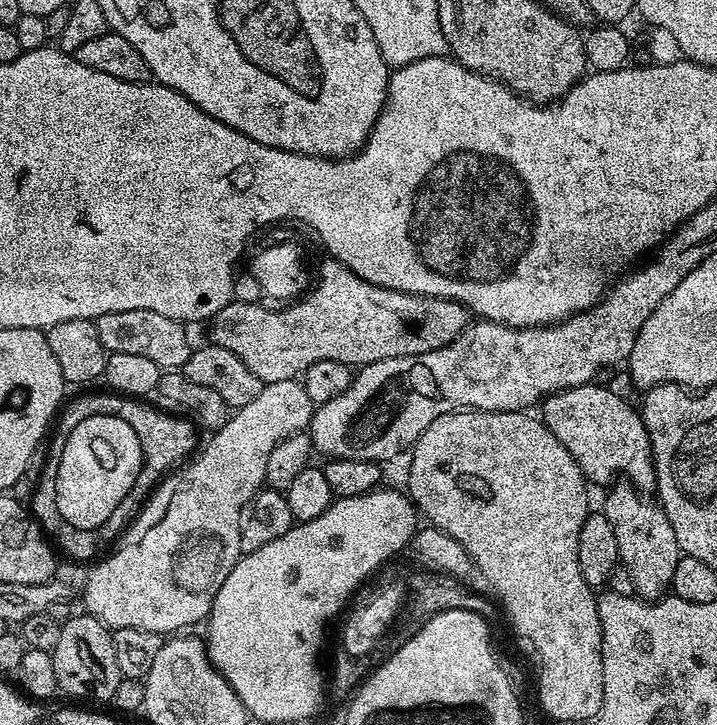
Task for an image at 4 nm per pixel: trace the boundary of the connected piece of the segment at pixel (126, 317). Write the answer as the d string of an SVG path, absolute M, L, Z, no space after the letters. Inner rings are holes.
M118 310L114 314L102 314L95 320L98 338L105 353L138 354L150 358L161 370L180 370L190 358L193 345L188 344L188 332L181 321L166 318L154 310Z

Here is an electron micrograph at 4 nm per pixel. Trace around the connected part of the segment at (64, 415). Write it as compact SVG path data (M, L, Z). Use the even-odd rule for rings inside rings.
M92 390L81 391L84 392L81 396L74 397L72 401L69 399L55 417L54 431L47 441L46 451L44 452L44 469L40 472L40 481L32 490L30 511L45 533L51 534L54 526L68 525L65 520L59 519L56 515L56 462L62 454L60 438L66 439L70 434L68 424L72 424L72 420L77 423L82 422L80 416L86 418L91 416L122 418L122 422L128 423L134 430L134 434L138 434L138 442L142 446L142 454L144 455L144 464L140 468L140 473L130 490L130 494L126 494L126 498L122 502L118 502L118 510L114 510L114 514L110 514L110 538L119 541L128 525L136 519L142 505L147 501L156 485L160 483L162 477L173 471L177 466L183 465L197 451L196 435L198 435L198 429L196 425L182 419L181 416L174 416L170 412L162 412L143 399L121 396L111 390L103 390L104 392L88 391Z

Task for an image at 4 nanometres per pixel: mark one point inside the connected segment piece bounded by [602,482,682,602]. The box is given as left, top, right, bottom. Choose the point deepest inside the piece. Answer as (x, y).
(646, 544)

